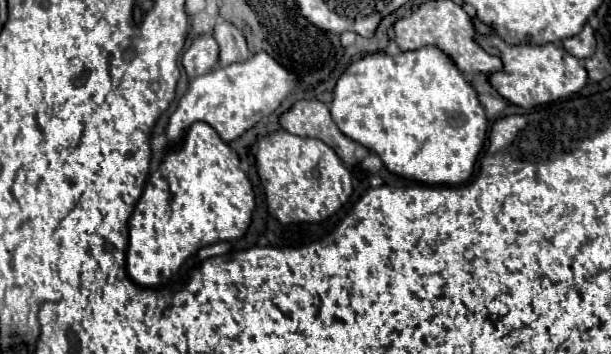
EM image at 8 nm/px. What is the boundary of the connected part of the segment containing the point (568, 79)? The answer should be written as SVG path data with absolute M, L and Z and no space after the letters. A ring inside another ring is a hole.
M491 34L491 36L477 36L477 44L501 58L503 68L489 74L489 84L511 104L517 104L521 108L531 108L537 104L549 104L555 102L563 96L575 94L579 92L585 82L587 82L587 72L581 66L581 62L567 54L561 46L557 44L543 44L543 46L511 46L507 42L503 42L499 36Z

